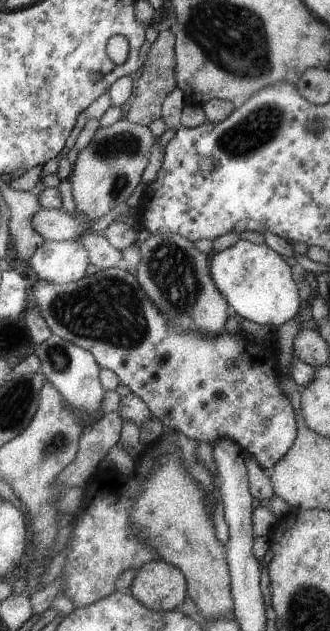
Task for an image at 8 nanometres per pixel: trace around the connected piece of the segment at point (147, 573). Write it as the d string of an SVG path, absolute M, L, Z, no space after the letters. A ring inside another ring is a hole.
M157 559L136 570L129 591L147 609L175 610L186 594L185 577L174 565Z

